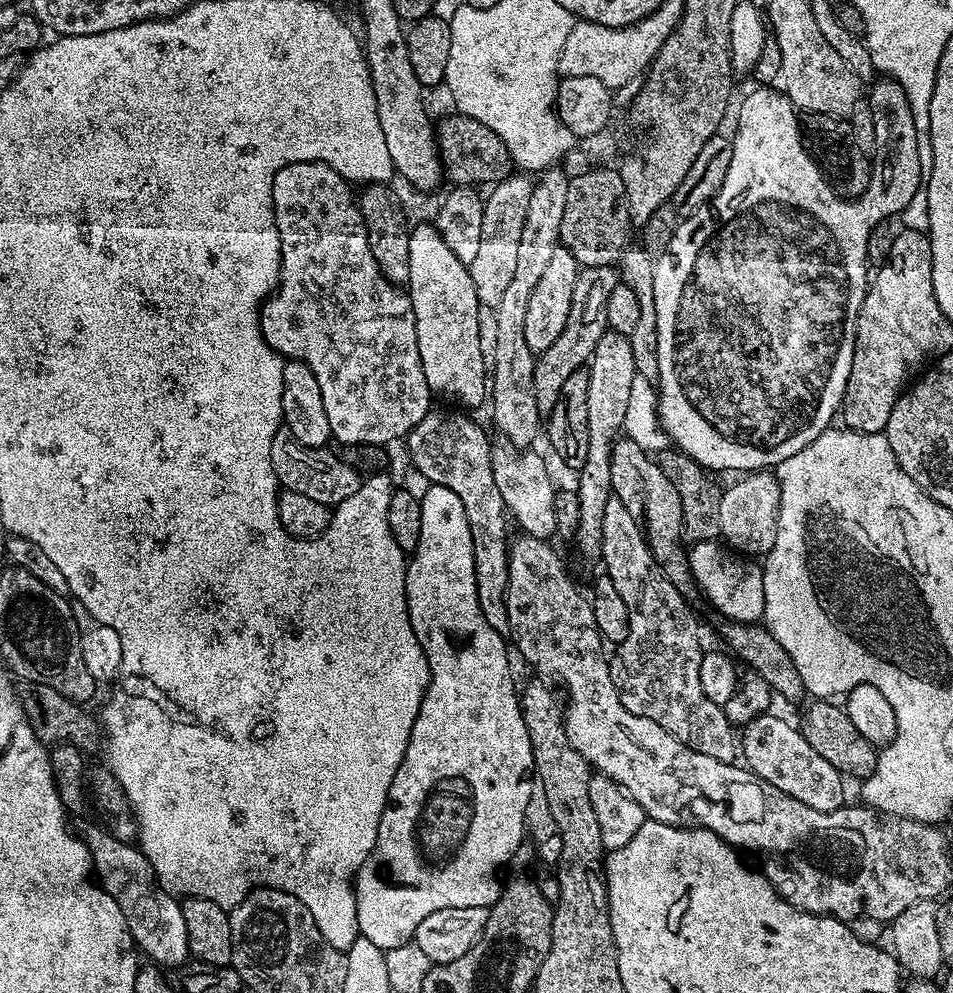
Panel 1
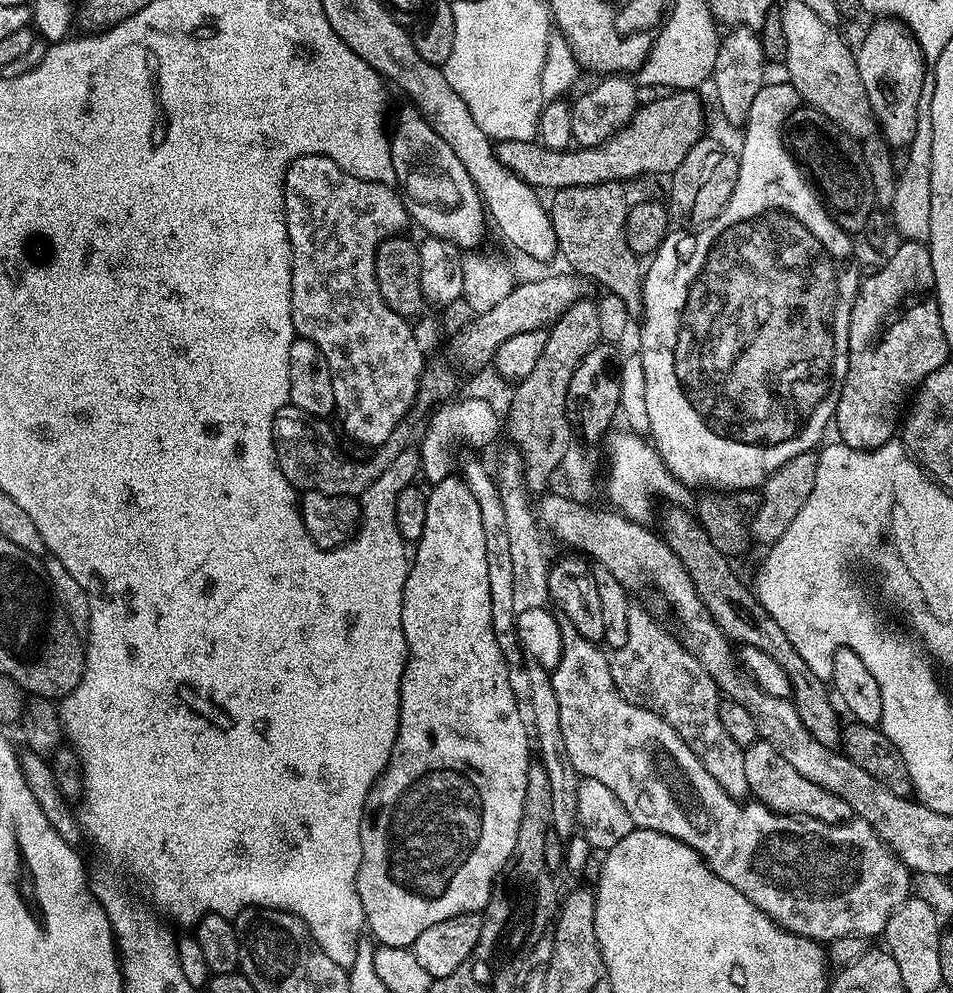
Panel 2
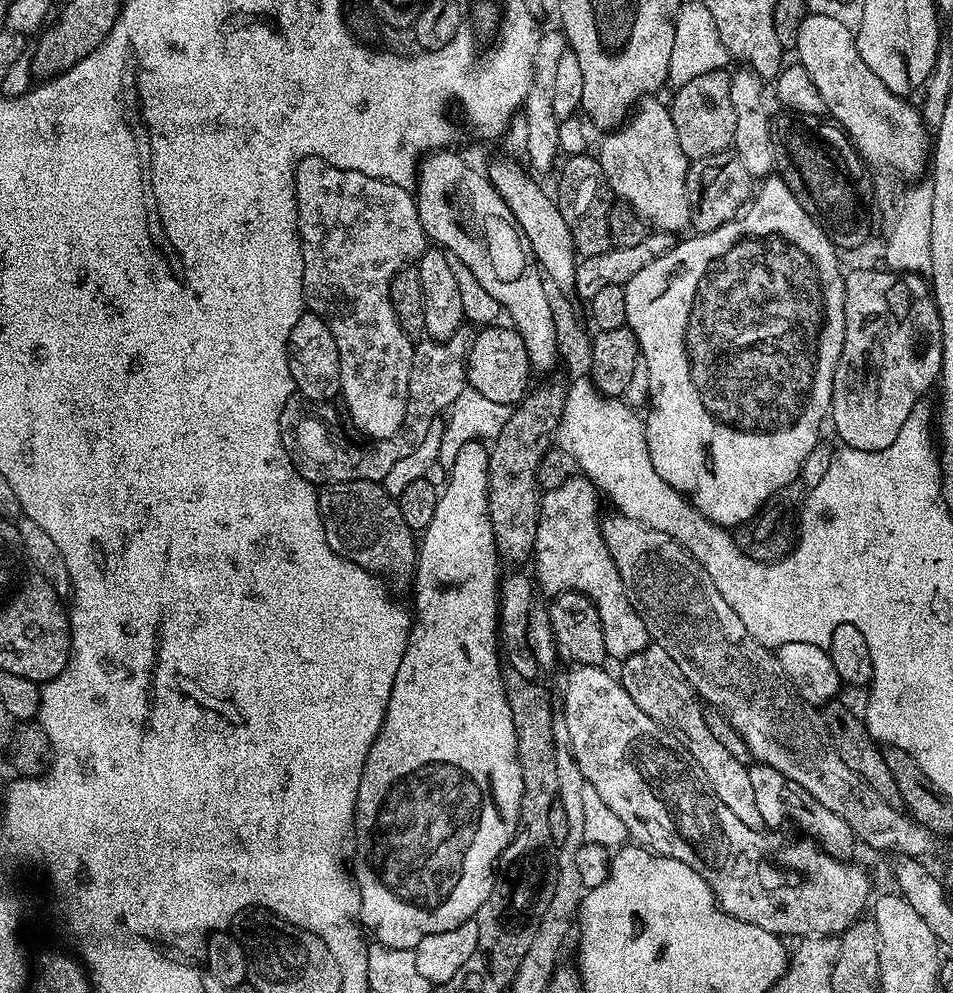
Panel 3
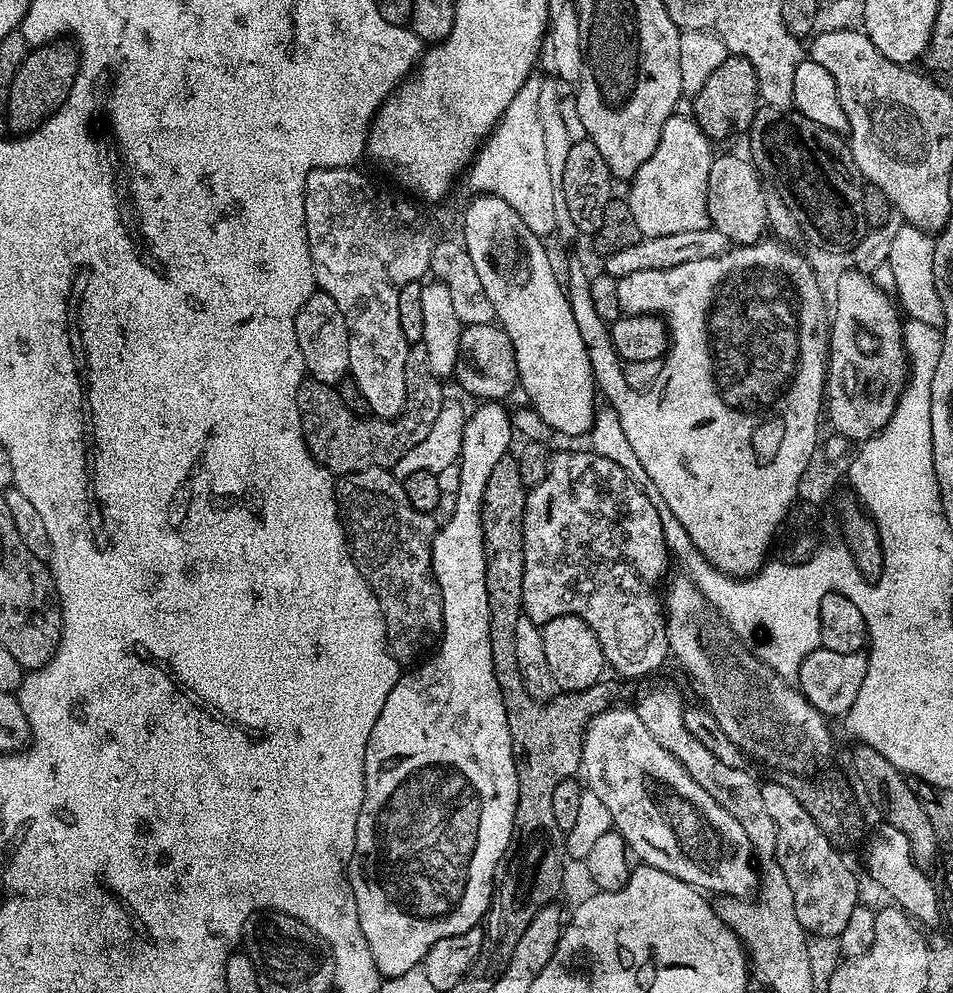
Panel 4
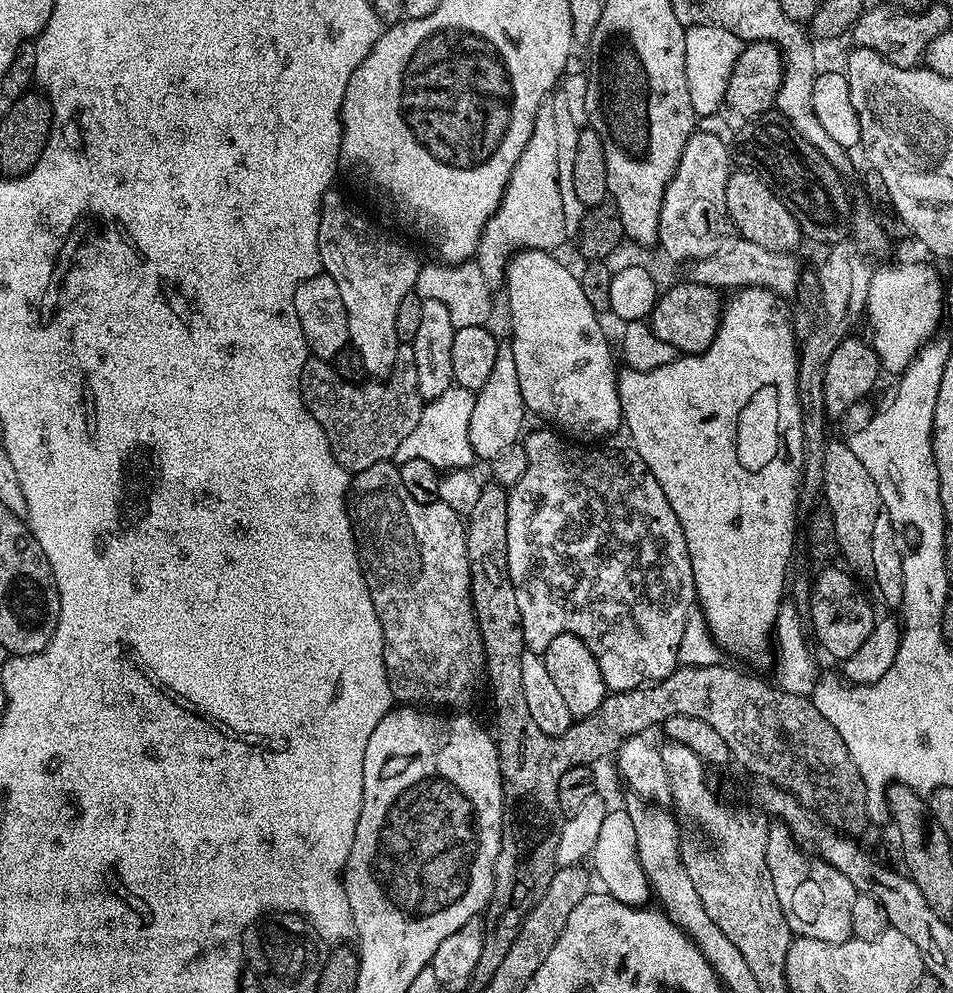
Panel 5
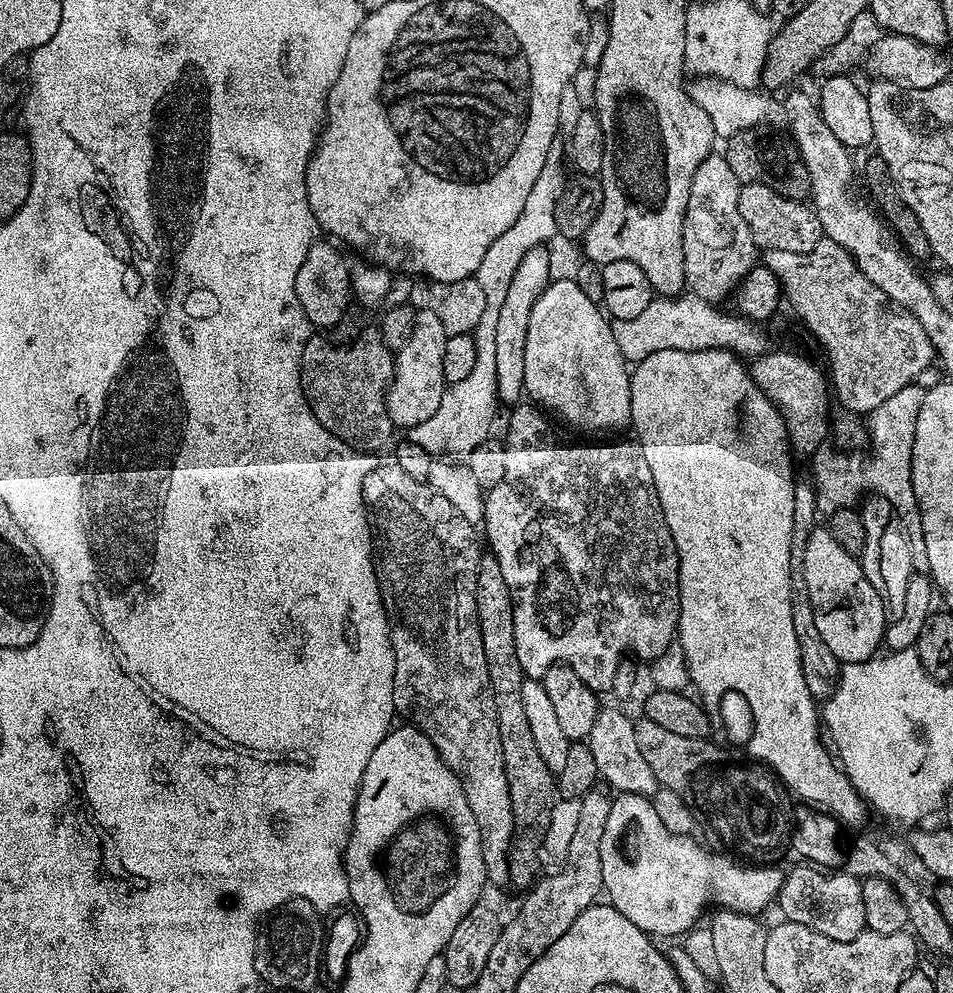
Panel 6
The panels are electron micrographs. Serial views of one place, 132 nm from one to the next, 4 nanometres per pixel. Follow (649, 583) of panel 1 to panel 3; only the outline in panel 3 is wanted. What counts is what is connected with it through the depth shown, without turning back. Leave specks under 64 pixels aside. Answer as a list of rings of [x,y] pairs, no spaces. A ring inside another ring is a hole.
[[[649,646],[638,654],[627,656],[619,668],[620,685],[626,690],[626,694],[630,694],[630,698],[634,698],[634,706],[638,706],[642,714],[650,714],[654,722],[662,725],[674,738],[678,738],[678,742],[682,742],[682,746],[686,746],[686,750],[690,750],[694,762],[702,766],[702,774],[706,774],[722,806],[728,807],[740,821],[746,822],[746,826],[763,829],[765,823],[754,802],[749,765],[738,762],[738,758],[734,758],[734,754],[730,754],[730,750],[726,750],[726,746],[722,746],[722,742],[718,742],[718,738],[710,734],[710,726],[706,726],[704,717],[705,705],[694,686],[690,686],[690,682],[682,674],[682,670],[678,670],[674,658],[670,658],[664,648]]]

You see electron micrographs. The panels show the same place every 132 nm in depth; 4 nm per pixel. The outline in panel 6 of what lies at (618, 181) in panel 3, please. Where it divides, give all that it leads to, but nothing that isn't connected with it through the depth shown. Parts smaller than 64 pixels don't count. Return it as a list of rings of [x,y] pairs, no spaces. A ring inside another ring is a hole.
[[[724,154],[707,156],[702,162],[702,166],[698,166],[698,170],[692,179],[690,194],[686,202],[684,225],[682,226],[684,283],[691,295],[703,300],[721,302],[720,300],[726,299],[727,296],[729,299],[747,272],[751,268],[757,267],[758,264],[758,249],[750,234],[750,226],[746,226],[746,221],[742,219],[742,214],[738,210],[740,185],[740,180],[734,174],[734,170],[730,170],[730,162],[727,155]]]

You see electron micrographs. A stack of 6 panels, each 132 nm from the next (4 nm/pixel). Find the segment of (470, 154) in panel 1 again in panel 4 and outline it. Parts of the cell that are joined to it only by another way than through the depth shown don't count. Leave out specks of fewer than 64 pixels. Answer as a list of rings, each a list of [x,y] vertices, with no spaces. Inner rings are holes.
[[[729,54],[722,66],[718,66],[718,70],[714,70],[710,78],[706,78],[706,86],[696,92],[694,103],[694,119],[709,140],[719,142],[735,132],[747,133],[758,107],[758,82],[754,66],[746,58]]]

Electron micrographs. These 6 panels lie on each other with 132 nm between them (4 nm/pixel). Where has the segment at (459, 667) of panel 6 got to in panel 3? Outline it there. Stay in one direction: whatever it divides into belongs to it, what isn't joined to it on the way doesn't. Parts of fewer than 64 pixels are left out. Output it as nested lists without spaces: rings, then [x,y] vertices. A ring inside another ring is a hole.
[[[343,480],[321,487],[318,495],[326,543],[330,550],[334,550],[334,554],[342,556],[346,553],[349,560],[367,572],[384,578],[393,576],[396,580],[404,580],[415,573],[417,537],[402,520],[397,497],[389,494],[383,483],[374,480]]]

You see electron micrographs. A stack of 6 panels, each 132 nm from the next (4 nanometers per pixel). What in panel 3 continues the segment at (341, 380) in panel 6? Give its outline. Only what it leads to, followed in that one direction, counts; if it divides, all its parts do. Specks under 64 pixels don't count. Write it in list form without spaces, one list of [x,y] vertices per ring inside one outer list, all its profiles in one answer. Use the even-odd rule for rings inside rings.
[[[461,326],[449,340],[424,338],[413,347],[406,414],[402,426],[388,440],[364,442],[364,445],[351,444],[344,437],[340,416],[332,409],[331,403],[307,400],[299,394],[292,395],[286,406],[282,406],[280,437],[302,478],[312,481],[316,486],[337,484],[343,480],[383,482],[386,474],[394,470],[394,462],[402,462],[406,454],[414,454],[418,442],[422,442],[430,426],[437,423],[436,415],[439,412],[447,413],[458,394],[466,387],[468,351],[473,335],[471,327]]]

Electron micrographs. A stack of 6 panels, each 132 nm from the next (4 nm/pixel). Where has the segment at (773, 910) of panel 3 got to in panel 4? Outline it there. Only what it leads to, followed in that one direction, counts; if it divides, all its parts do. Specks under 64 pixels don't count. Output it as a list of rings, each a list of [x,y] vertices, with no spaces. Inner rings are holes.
[[[613,706],[605,708],[597,716],[593,716],[584,730],[580,767],[582,780],[587,791],[598,794],[598,799],[610,810],[612,827],[619,832],[624,843],[628,845],[631,855],[637,856],[640,864],[649,864],[658,870],[666,870],[666,874],[674,874],[691,888],[698,888],[705,894],[713,894],[723,898],[738,896],[748,898],[758,888],[758,865],[754,859],[752,843],[746,838],[746,830],[742,830],[742,822],[730,814],[646,730],[642,718],[638,718],[635,707],[620,708]]]

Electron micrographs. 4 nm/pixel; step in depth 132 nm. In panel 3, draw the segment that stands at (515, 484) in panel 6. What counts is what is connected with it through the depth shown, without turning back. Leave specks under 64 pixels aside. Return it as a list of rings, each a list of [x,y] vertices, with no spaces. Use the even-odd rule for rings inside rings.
[[[583,474],[571,476],[562,482],[562,486],[558,486],[558,490],[550,490],[541,495],[534,549],[534,584],[548,598],[561,596],[564,592],[580,592],[590,598],[602,622],[605,653],[611,659],[613,656],[616,662],[623,662],[627,656],[638,654],[649,647],[650,637],[642,618],[638,618],[634,606],[630,606],[630,598],[626,598],[618,566],[600,532],[600,502],[602,500],[597,488]]]

